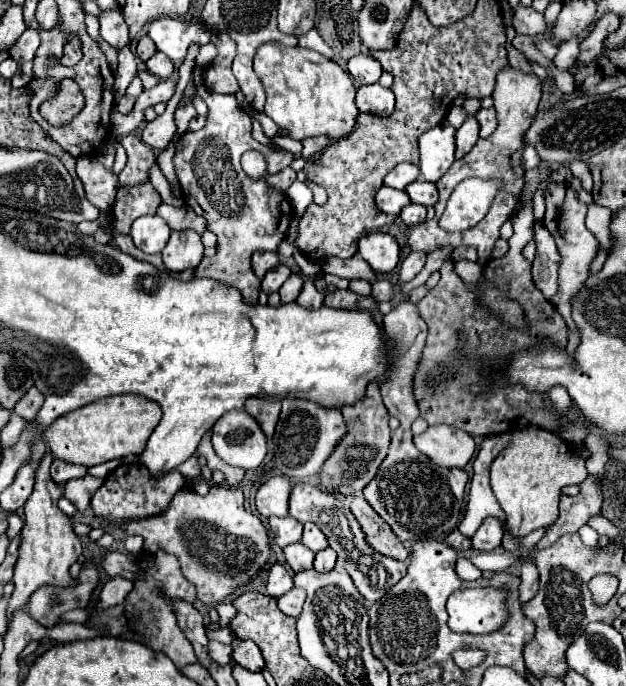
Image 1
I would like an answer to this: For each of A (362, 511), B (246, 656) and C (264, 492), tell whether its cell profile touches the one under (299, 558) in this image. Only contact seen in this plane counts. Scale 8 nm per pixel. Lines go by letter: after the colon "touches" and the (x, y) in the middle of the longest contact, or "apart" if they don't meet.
A: apart
B: apart
C: apart

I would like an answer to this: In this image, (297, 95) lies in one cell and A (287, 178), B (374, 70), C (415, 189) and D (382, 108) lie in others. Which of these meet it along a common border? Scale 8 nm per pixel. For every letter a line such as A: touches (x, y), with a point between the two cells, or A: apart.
A: apart
B: touches (351, 78)
C: apart
D: touches (355, 101)

